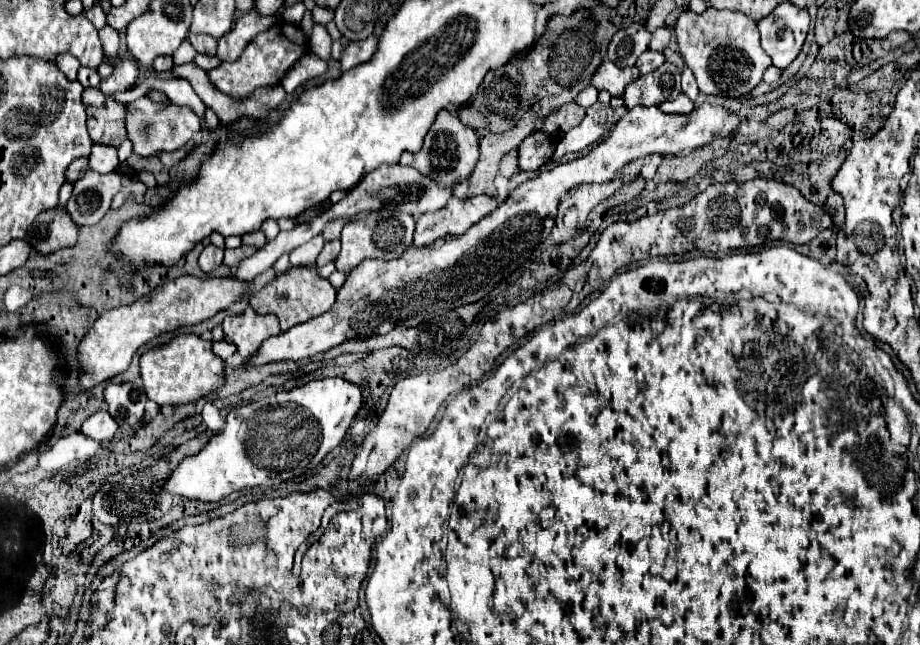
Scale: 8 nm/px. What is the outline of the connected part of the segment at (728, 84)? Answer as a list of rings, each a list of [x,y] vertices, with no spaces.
[[[708,7],[704,13],[684,11],[674,27],[676,41],[684,63],[692,69],[696,83],[704,95],[720,99],[736,99],[750,93],[770,65],[770,57],[760,47],[756,23],[738,11],[718,11]]]

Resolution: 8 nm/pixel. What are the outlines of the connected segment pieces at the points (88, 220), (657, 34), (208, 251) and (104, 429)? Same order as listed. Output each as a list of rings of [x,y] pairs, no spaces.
[[[86,171],[76,183],[74,183],[74,191],[72,191],[72,197],[68,199],[68,205],[66,205],[66,211],[68,215],[72,217],[72,221],[76,225],[96,225],[104,215],[106,211],[110,209],[110,203],[112,203],[112,197],[118,193],[120,189],[120,183],[122,183],[122,177],[114,171],[114,173],[96,173],[96,171]]]
[[[660,27],[652,33],[652,41],[650,41],[650,49],[658,49],[662,51],[670,41],[670,29],[668,27]]]
[[[214,245],[204,247],[204,251],[200,253],[200,259],[198,259],[200,269],[202,269],[204,273],[214,271],[218,265],[222,265],[222,255],[224,255],[224,251],[218,249],[218,247],[214,247]]]
[[[98,409],[82,423],[82,433],[96,439],[98,443],[110,441],[116,431],[118,431],[118,423],[112,419],[112,415],[106,409]]]

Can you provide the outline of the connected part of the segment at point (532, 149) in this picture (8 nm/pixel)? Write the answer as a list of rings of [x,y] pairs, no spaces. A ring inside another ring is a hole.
[[[536,131],[528,135],[518,147],[520,171],[538,171],[554,153],[554,139],[548,131]]]

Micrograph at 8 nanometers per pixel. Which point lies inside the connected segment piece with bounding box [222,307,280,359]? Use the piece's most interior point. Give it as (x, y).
(247, 330)

